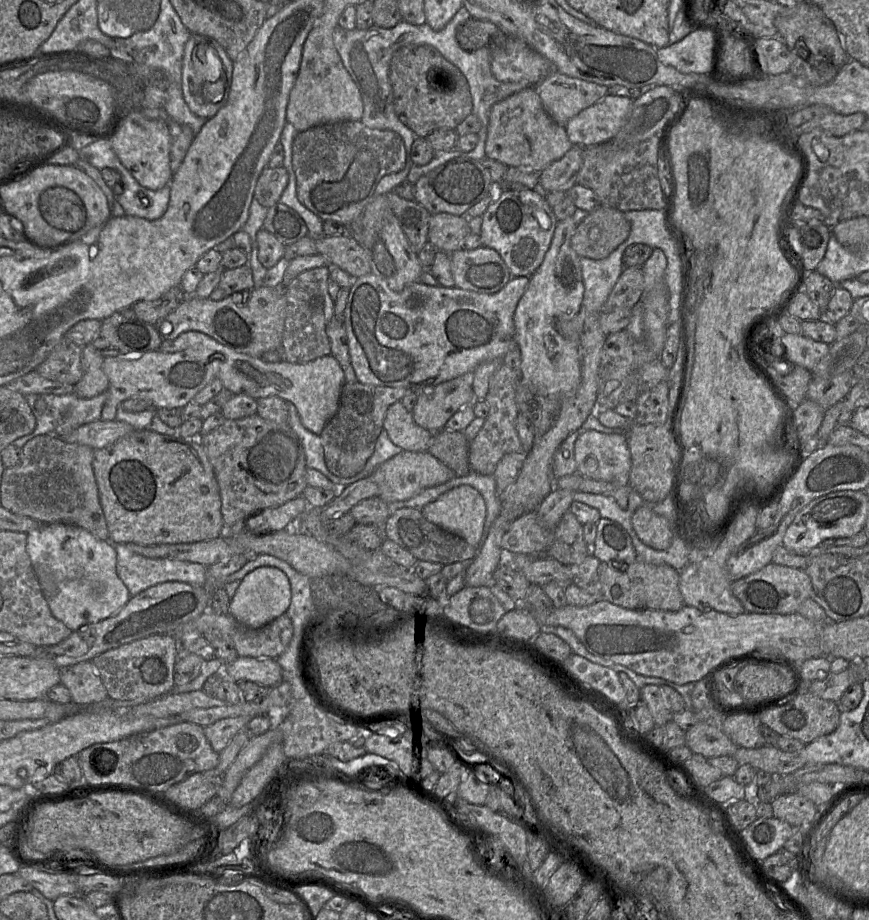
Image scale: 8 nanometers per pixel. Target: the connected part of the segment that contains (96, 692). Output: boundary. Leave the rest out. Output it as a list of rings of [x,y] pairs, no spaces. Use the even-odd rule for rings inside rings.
[[[83,661],[60,670],[60,683],[70,691],[72,702],[89,705],[108,697],[108,692],[92,661]]]

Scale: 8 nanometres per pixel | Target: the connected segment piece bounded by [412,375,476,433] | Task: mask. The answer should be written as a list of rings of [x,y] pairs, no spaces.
[[[471,375],[426,387],[418,393],[418,400],[412,411],[413,419],[417,425],[433,433],[441,431],[458,410],[476,400]]]

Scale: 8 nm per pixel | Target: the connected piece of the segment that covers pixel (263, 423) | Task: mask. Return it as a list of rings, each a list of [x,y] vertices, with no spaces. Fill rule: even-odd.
[[[257,413],[237,420],[225,420],[206,435],[198,435],[212,464],[222,501],[225,528],[230,528],[250,515],[278,507],[302,495],[306,482],[306,458],[303,445],[289,424],[276,424]]]

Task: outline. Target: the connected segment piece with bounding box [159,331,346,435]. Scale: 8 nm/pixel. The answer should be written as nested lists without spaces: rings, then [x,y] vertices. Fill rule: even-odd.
[[[188,331],[173,340],[163,341],[159,351],[174,353],[186,349],[193,349],[208,355],[219,354],[218,379],[225,389],[234,395],[246,394],[256,400],[276,396],[291,402],[296,407],[303,426],[316,435],[321,434],[327,422],[338,410],[341,389],[346,381],[341,365],[332,355],[306,364],[294,364],[287,361],[270,363],[263,361],[262,358],[237,352],[197,331]]]

